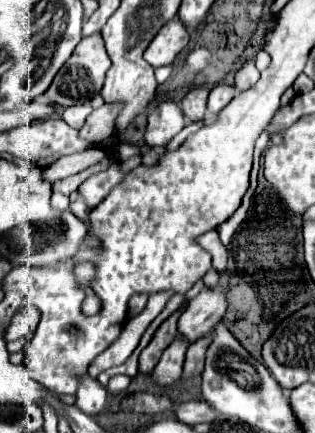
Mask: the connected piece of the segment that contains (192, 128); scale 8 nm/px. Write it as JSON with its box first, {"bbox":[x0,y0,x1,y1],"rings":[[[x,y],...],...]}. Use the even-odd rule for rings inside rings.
{"bbox":[167,122,203,150],"rings":[[[197,122],[197,124],[189,124],[189,126],[185,126],[171,142],[169,142],[169,146],[167,146],[167,150],[175,150],[175,148],[179,148],[181,144],[183,144],[183,140],[189,136],[189,134],[193,134],[193,132],[197,132],[199,128],[201,128],[203,124],[201,122]]]}

